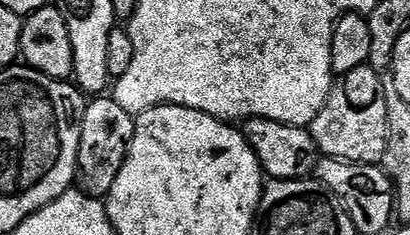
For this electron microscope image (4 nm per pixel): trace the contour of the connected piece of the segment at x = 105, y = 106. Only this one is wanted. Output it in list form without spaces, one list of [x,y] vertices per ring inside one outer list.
[[[98,96],[87,101],[80,132],[76,186],[89,198],[105,199],[112,184],[116,184],[116,176],[120,176],[120,168],[134,135],[134,119],[135,115],[124,112],[124,108],[120,108],[113,97]]]

